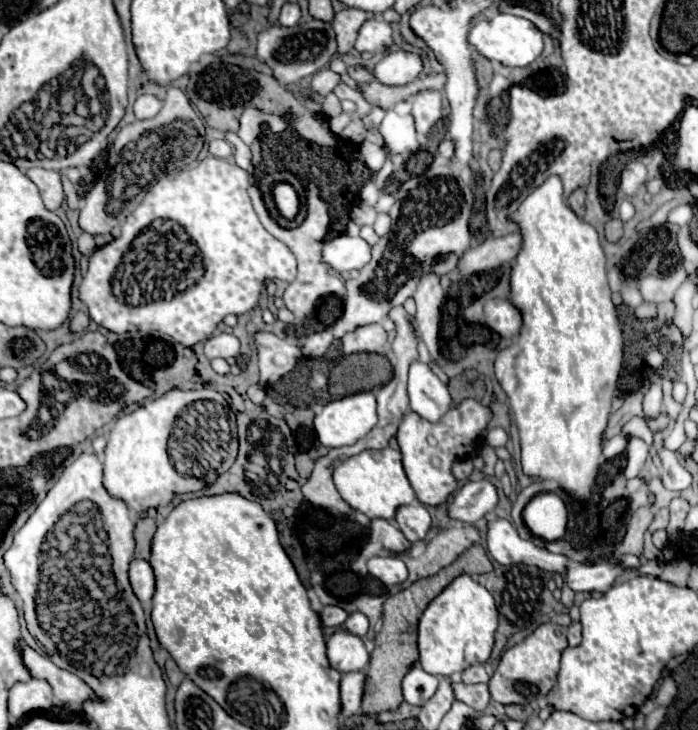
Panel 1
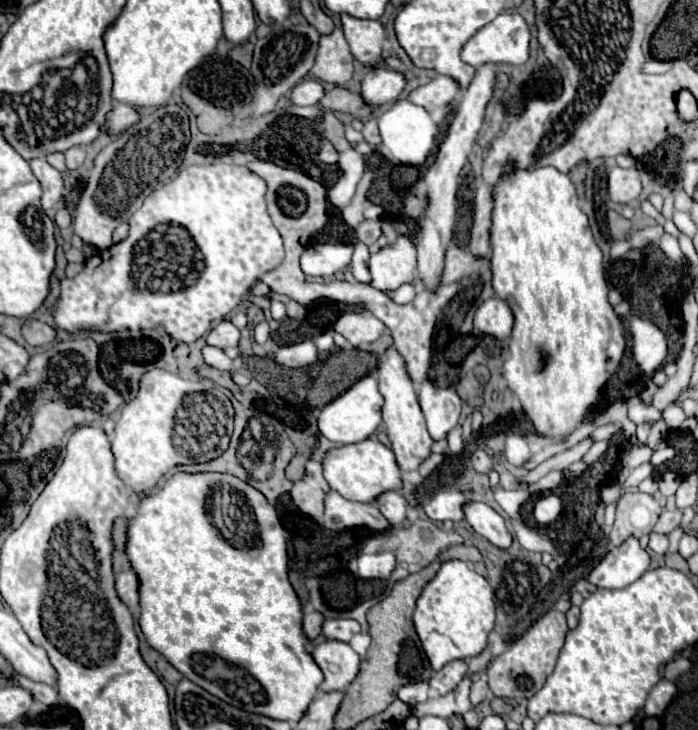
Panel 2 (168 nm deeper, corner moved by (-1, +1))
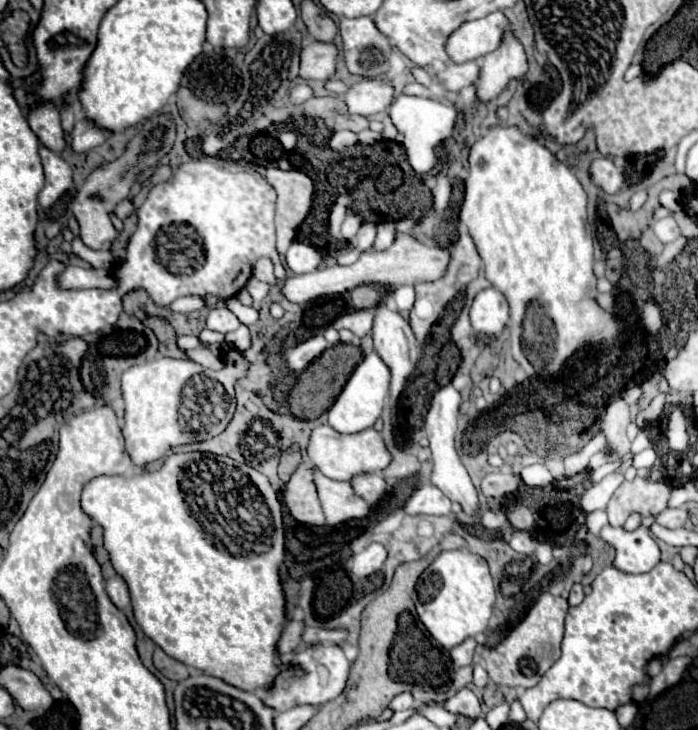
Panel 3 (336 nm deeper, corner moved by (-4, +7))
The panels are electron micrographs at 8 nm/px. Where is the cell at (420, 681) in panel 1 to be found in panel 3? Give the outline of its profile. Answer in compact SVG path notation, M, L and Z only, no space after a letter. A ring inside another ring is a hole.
M404 692L404 694L398 694L392 702L390 702L390 710L392 712L398 712L398 710L406 710L406 708L410 708L412 706L412 694L408 694L408 692Z

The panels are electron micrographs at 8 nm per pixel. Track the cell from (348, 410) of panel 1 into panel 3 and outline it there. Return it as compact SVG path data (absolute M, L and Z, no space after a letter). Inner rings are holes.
M376 352L364 354L358 368L352 372L344 390L336 398L334 406L328 410L328 424L334 430L344 432L344 434L360 432L360 430L366 430L366 428L374 426L374 422L380 418L380 412L384 408L388 386L390 386L390 370L384 364L384 360Z

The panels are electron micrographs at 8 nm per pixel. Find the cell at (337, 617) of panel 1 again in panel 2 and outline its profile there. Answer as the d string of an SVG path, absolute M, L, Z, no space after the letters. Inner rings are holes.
M317 610L309 612L309 614L303 618L303 630L305 630L305 634L307 634L309 640L315 640L315 638L321 634L323 622L325 622L325 618L323 618L323 614L319 614Z

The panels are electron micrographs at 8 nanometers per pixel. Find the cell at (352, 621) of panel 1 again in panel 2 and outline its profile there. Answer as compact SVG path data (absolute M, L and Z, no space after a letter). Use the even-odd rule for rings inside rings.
M333 618L323 624L323 634L331 640L349 642L353 638L353 634L357 634L359 630L361 630L359 622L351 620L351 618Z

